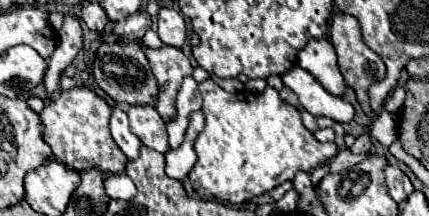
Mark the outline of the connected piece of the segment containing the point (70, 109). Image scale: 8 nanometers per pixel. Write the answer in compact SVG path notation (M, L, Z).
M74 87L60 91L46 103L40 119L44 123L44 141L50 145L54 157L64 161L76 171L98 169L102 173L122 173L126 167L126 155L120 151L110 135L110 105L88 87Z

